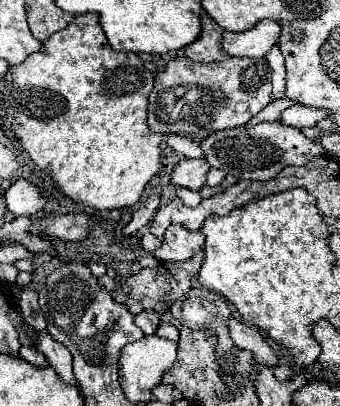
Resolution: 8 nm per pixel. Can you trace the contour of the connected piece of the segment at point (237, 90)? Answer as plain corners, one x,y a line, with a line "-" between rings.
176,55
166,63
166,69
156,75
154,89
148,97
148,125
164,137
192,133
196,141
202,141
214,131
248,123
248,119
270,103
270,95
272,81
264,57
228,57
218,63
198,63
186,55

